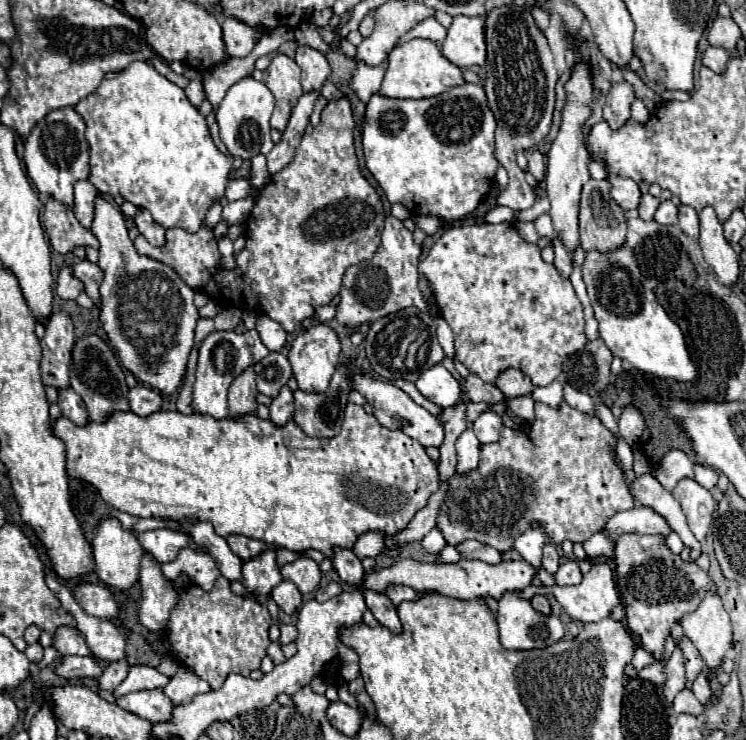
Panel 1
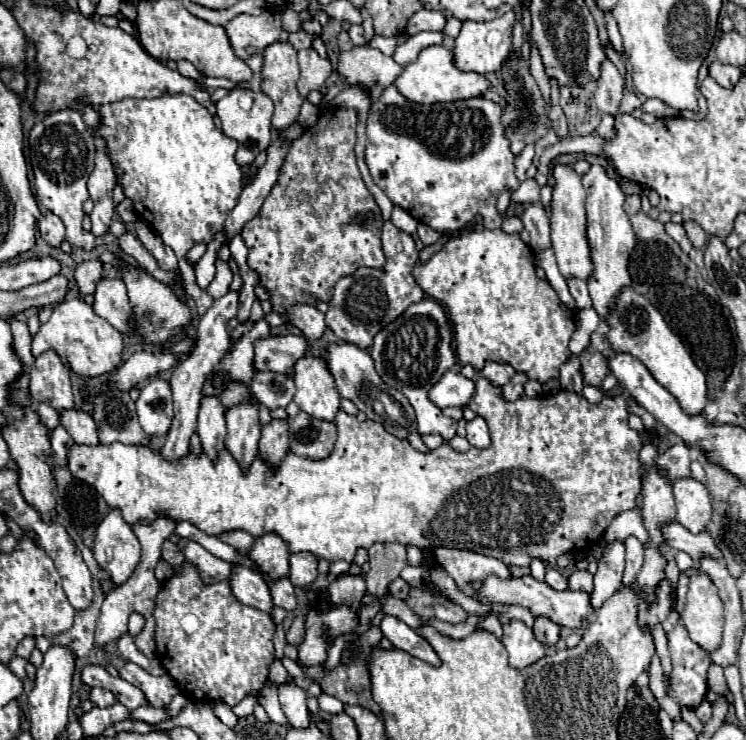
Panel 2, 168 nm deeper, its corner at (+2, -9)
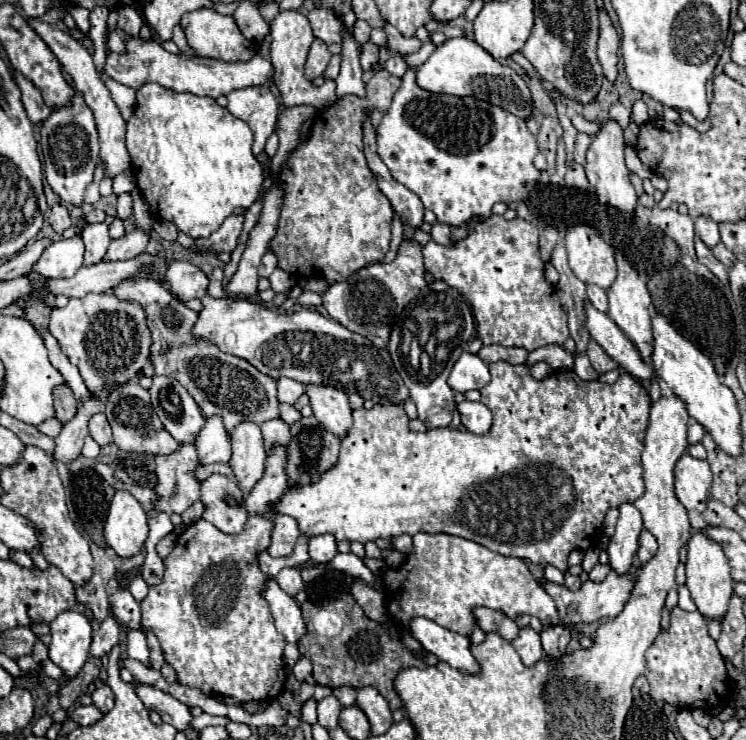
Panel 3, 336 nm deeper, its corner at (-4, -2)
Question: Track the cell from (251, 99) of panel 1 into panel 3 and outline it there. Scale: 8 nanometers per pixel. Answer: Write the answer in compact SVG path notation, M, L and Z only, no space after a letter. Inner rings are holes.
M267 85L245 87L227 95L227 109L233 117L245 121L253 131L253 155L265 149L265 141L275 131L279 101Z

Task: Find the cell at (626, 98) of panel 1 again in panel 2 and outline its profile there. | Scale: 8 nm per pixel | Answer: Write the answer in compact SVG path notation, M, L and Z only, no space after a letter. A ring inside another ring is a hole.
M605 58L605 62L601 62L601 76L597 80L595 92L595 102L601 112L617 116L617 108L623 98L623 84L625 80L617 66L609 58Z

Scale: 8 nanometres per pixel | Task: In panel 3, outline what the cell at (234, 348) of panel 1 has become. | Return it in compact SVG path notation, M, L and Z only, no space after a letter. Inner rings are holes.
M219 415L205 419L205 425L197 437L197 453L199 453L201 465L229 463L231 443L223 427L223 419Z

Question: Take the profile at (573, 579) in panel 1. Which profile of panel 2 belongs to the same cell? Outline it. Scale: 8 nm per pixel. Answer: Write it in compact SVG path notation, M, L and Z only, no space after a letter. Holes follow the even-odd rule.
M573 572L569 576L569 590L583 590L591 592L593 590L593 576L589 572Z

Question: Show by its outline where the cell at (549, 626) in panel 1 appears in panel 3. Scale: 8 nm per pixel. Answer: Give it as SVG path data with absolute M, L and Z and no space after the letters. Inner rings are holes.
M523 627L519 631L519 635L511 641L511 645L515 647L515 651L519 653L519 657L521 657L521 661L525 665L533 665L533 663L537 663L545 655L545 651L541 647L539 633L533 631L531 627Z

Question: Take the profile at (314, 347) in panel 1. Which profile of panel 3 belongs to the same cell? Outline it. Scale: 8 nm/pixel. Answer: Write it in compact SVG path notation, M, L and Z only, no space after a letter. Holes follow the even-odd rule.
M305 385L305 393L309 395L309 405L317 421L339 437L347 435L353 425L347 393L327 385Z

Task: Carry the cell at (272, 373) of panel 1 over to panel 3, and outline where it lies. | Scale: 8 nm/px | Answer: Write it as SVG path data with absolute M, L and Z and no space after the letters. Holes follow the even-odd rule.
M279 379L277 381L277 399L279 403L295 403L301 395L305 393L305 385L299 383L299 381L293 381L293 379Z

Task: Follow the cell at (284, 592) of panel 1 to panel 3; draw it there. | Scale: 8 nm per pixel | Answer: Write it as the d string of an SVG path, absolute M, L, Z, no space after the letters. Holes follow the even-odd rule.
M287 567L287 569L281 569L281 571L277 573L275 581L277 581L279 587L281 587L287 595L291 595L291 597L295 597L295 595L305 587L299 571L293 569L293 567L291 567L291 569L289 569L289 567Z

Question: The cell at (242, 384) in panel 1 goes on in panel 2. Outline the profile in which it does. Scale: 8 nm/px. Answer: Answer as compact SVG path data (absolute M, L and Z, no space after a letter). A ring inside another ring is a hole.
M257 402L233 406L229 408L225 418L227 418L225 448L239 462L243 472L247 472L251 462L259 456L257 442L261 434L261 422L257 412Z

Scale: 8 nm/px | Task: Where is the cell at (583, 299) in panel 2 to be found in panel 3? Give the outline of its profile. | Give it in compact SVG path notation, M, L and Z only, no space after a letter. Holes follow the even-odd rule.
M587 285L587 299L591 301L591 305L593 305L597 311L601 311L601 313L607 311L607 295L605 295L605 291L603 291L601 287Z

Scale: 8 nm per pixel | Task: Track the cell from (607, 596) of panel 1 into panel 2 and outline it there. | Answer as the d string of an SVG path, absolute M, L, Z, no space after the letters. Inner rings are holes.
M615 540L603 550L599 570L595 574L595 588L591 592L591 606L595 610L599 610L601 604L609 600L613 592L621 586L623 568L625 568L625 544Z

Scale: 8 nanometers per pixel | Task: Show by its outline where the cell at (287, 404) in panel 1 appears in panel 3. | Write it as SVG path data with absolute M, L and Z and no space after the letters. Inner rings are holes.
M273 445L265 459L265 473L259 483L245 495L245 509L249 511L247 527L239 535L227 535L219 531L215 525L199 519L189 525L179 537L177 545L169 557L163 559L165 575L163 583L157 587L149 587L149 595L141 603L141 625L143 629L151 629L163 649L165 661L175 669L177 681L187 687L197 687L209 697L225 697L231 695L241 703L247 701L271 701L281 695L285 685L285 663L283 663L283 647L285 639L277 633L273 625L273 615L267 607L267 601L261 597L263 579L267 579L257 567L257 553L269 547L271 539L271 519L259 517L265 513L275 501L281 499L287 489L287 447Z

